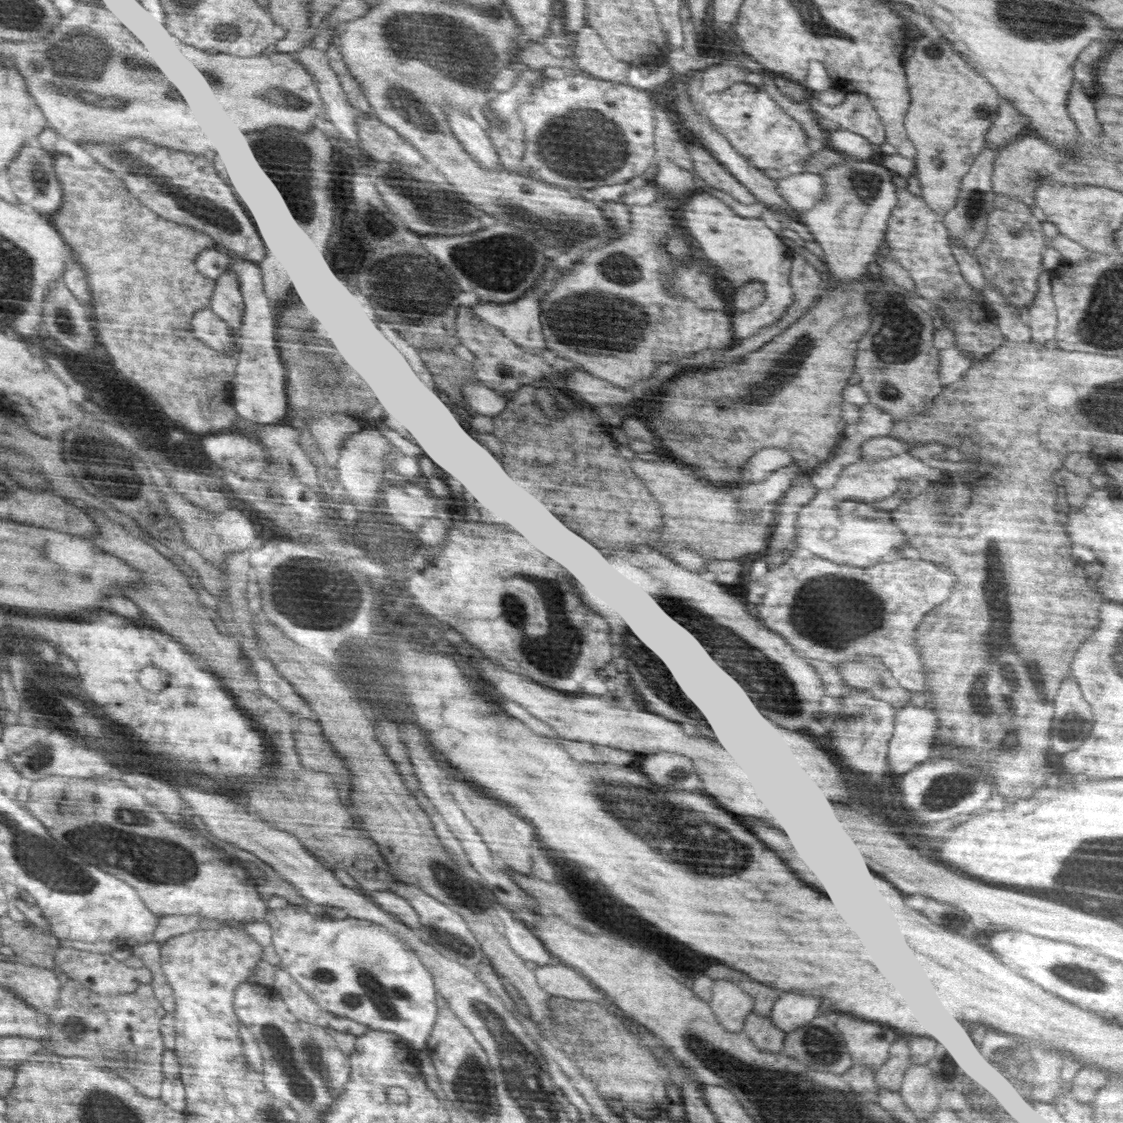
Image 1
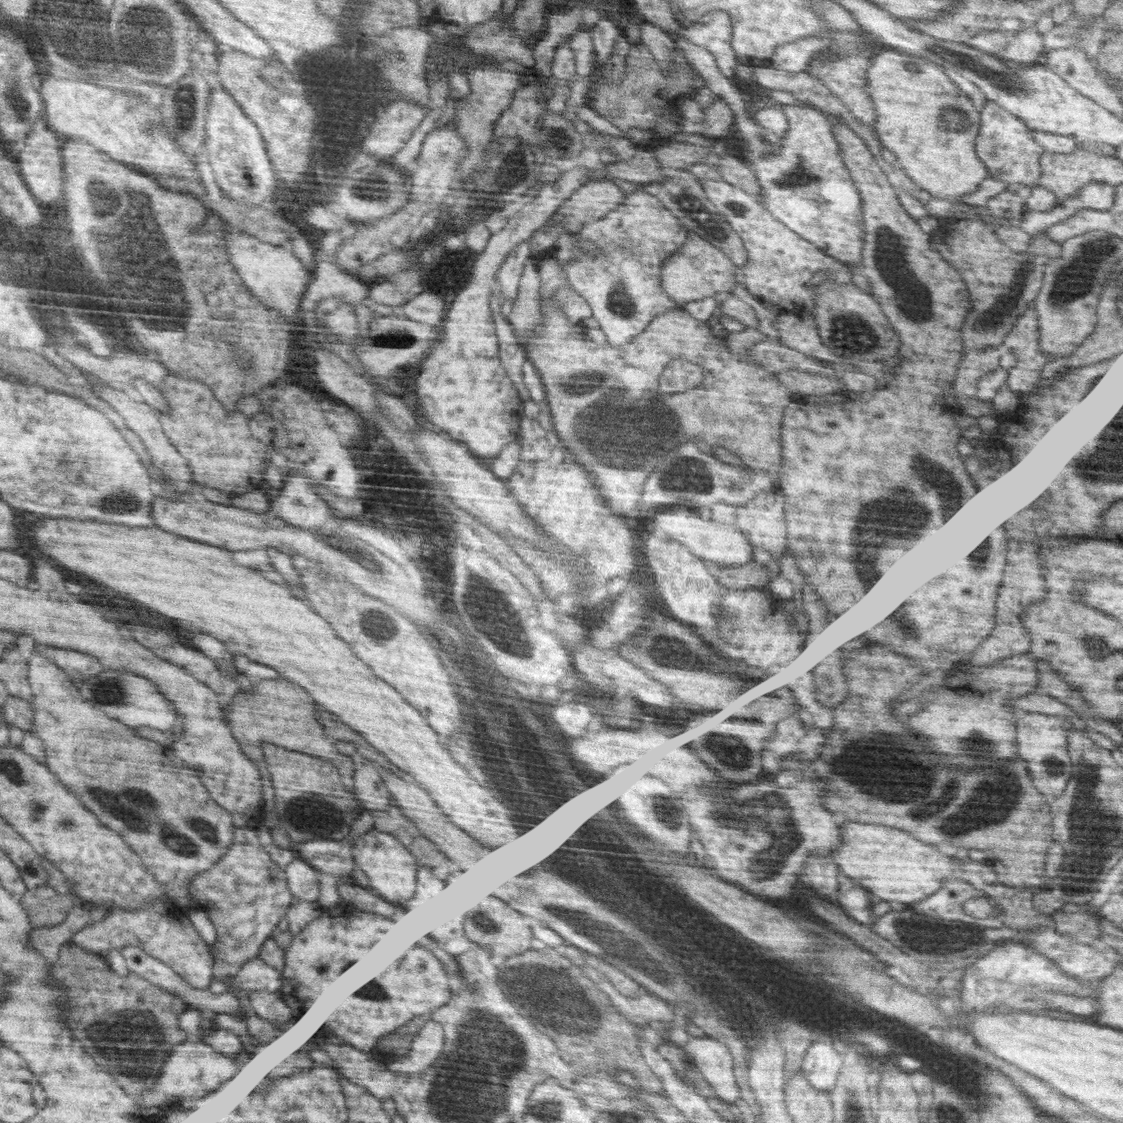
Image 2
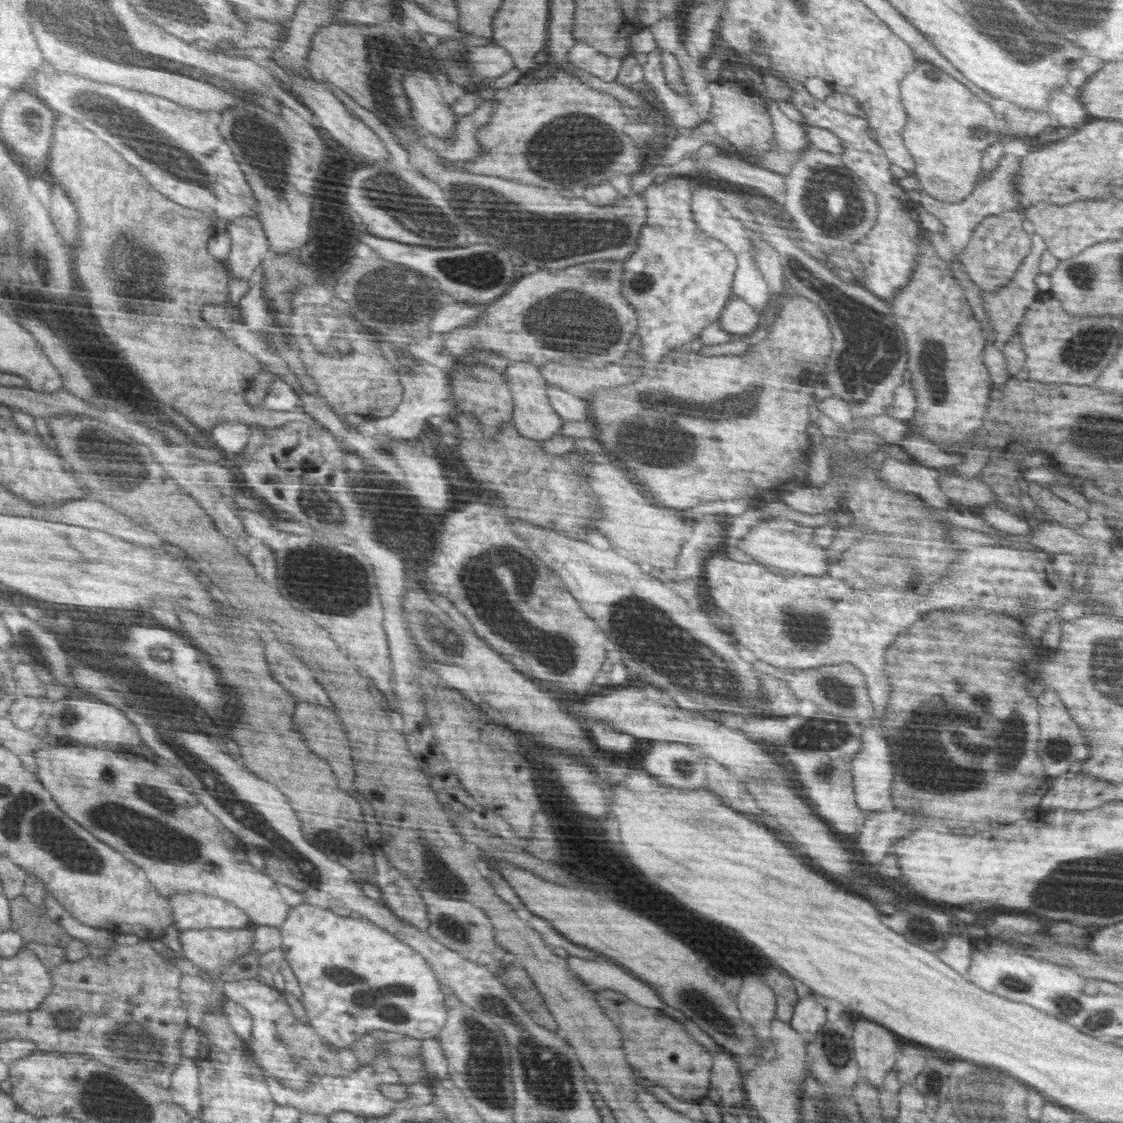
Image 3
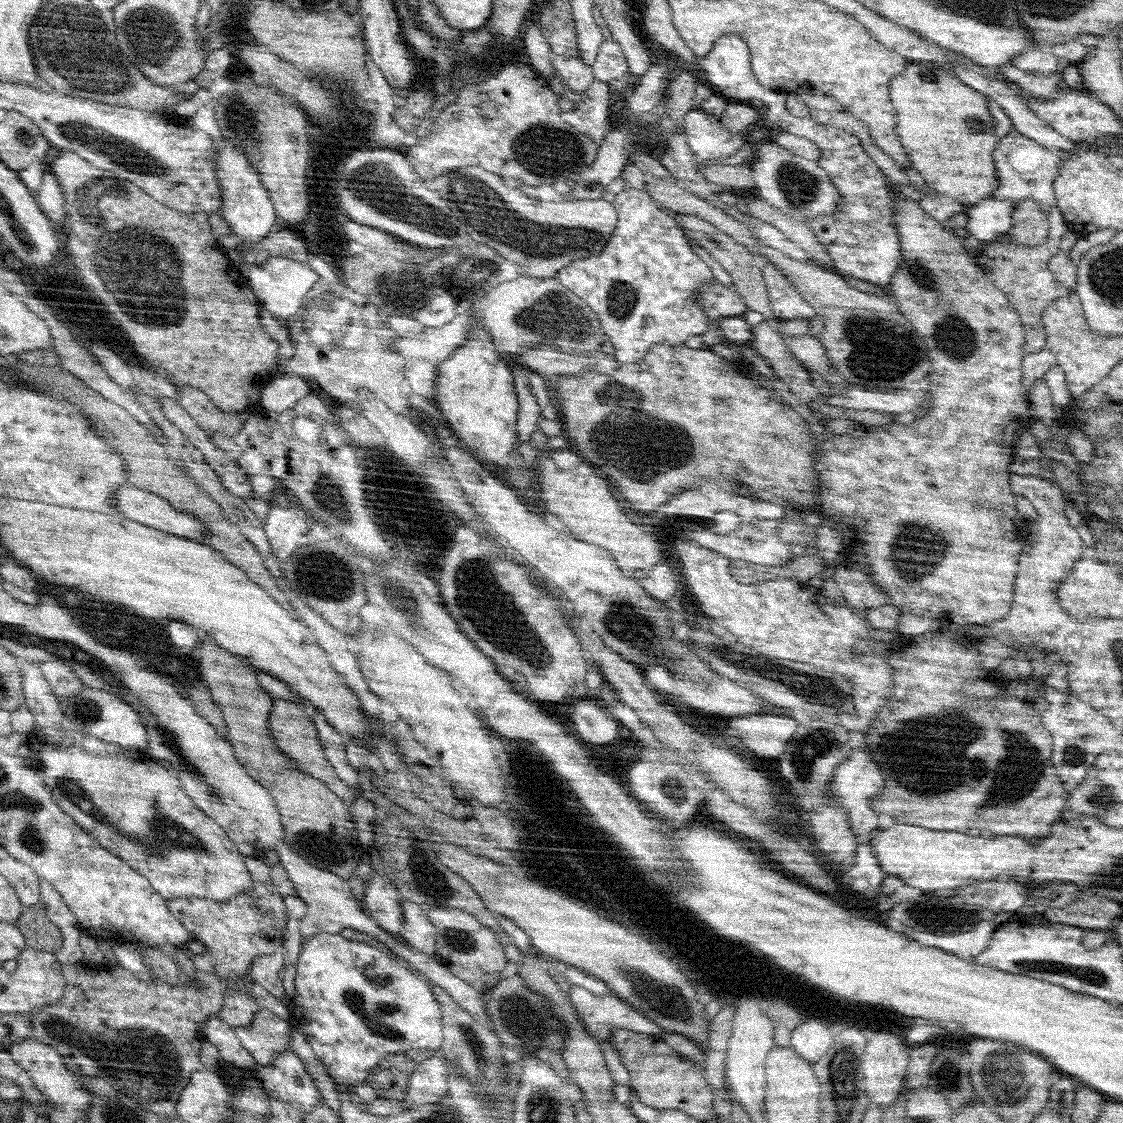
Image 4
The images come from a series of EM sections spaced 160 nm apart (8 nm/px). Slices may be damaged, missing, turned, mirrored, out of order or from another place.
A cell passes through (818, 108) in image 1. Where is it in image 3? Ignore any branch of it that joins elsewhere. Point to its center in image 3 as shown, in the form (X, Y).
(889, 253)

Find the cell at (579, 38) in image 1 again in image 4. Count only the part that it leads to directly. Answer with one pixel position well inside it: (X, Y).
(576, 76)

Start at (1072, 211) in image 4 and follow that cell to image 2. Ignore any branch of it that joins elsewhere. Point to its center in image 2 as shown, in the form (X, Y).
(1064, 173)

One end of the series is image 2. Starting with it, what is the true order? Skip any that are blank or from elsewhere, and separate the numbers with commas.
2, 4, 3, 1

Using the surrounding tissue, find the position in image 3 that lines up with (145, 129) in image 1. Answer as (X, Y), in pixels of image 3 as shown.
(144, 92)

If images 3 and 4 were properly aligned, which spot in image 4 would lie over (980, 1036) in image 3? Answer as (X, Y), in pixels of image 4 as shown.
(1004, 1009)

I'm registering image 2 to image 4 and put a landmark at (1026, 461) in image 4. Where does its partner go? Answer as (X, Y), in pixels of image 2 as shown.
(977, 442)

